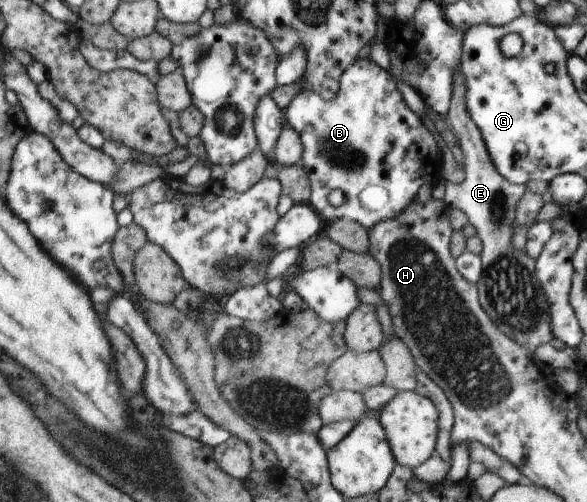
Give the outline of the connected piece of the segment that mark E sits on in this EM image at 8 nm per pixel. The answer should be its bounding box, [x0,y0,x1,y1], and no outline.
[442,73,553,359]

